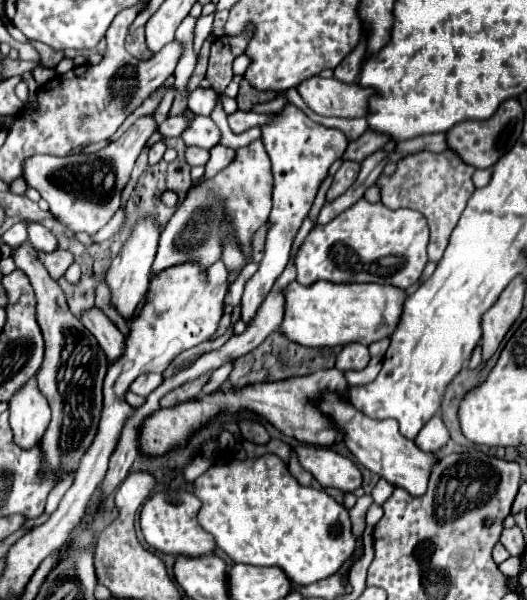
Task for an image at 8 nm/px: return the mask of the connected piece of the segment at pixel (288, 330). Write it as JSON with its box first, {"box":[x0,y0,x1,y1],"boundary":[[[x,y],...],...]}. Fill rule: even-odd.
{"box":[280,281,406,347],"boundary":[[[318,281],[310,287],[290,283],[286,289],[286,315],[280,331],[286,339],[304,347],[336,347],[348,343],[370,345],[380,341],[398,325],[406,293],[398,287],[366,283],[366,285],[336,285]]]}

